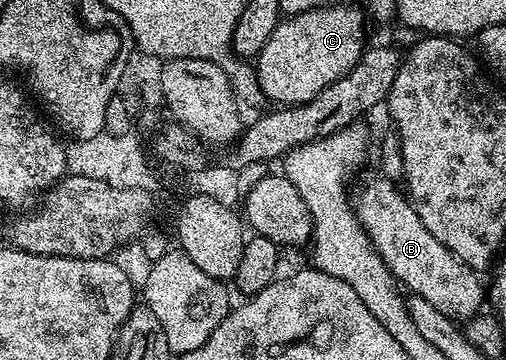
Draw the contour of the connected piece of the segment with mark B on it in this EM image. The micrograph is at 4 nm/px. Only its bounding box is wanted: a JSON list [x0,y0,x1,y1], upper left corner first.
[354,176,483,320]

